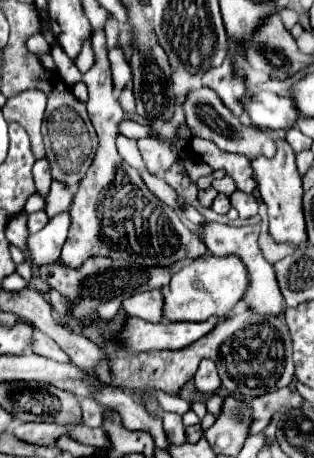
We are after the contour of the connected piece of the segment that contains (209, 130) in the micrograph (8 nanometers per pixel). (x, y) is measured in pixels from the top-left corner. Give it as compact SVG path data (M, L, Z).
M210 88L190 90L184 104L184 112L186 112L186 124L194 136L204 138L204 140L214 140L214 144L220 150L244 154L250 160L260 158L260 156L272 158L276 154L276 142L286 138L286 130L260 130L260 128L244 124L238 116L230 112L230 108L224 106L220 96Z

